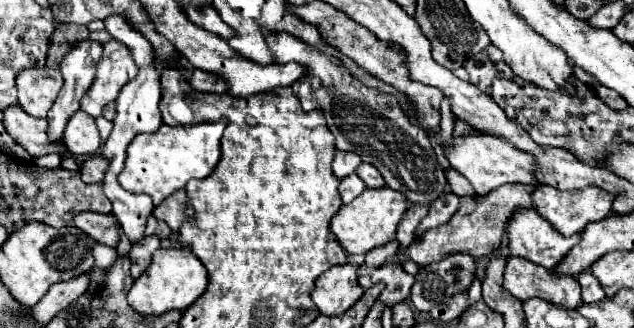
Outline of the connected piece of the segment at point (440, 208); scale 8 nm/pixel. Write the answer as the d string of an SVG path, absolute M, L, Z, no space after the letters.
M443 194L441 198L437 198L437 202L433 202L429 214L419 222L413 238L417 238L417 234L423 234L423 230L445 224L457 212L457 208L459 208L459 196L455 196L455 194Z

